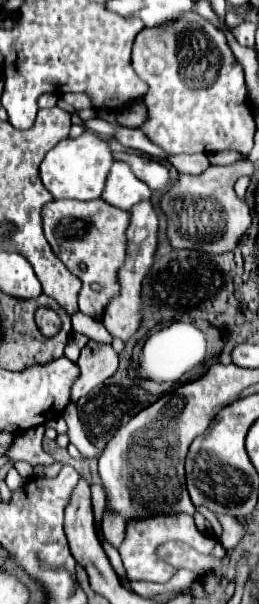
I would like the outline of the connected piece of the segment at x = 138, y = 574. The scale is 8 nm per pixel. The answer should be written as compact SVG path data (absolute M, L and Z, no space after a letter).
M156 516L152 520L136 520L136 524L128 524L128 528L126 528L126 540L118 548L118 552L122 556L122 562L124 562L124 568L126 568L126 574L128 574L128 580L168 582L174 576L176 568L172 568L170 564L162 562L158 558L156 550L164 542L172 542L172 540L186 542L192 548L196 548L196 550L200 550L204 554L210 554L214 550L214 546L216 546L216 538L200 532L196 528L192 516Z

